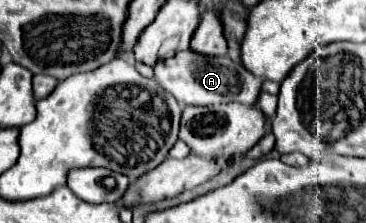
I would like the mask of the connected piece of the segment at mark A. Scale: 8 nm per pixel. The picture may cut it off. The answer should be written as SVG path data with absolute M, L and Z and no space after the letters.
M192 48L176 52L176 56L158 60L154 66L154 80L170 92L180 104L188 106L212 106L238 100L242 104L256 104L262 82L254 78L242 64L230 60L228 56L204 56Z

